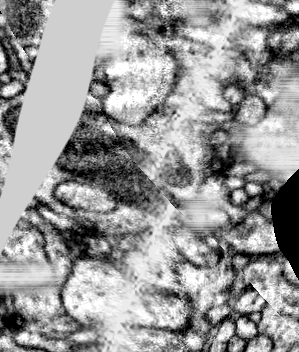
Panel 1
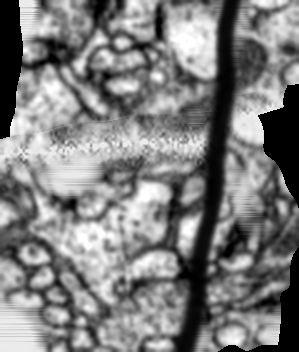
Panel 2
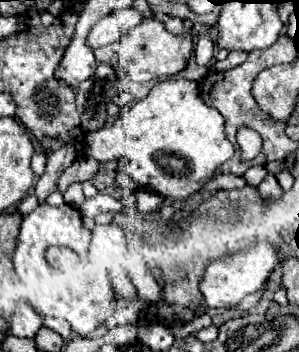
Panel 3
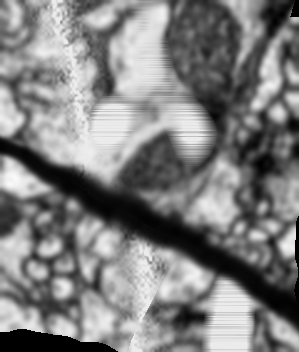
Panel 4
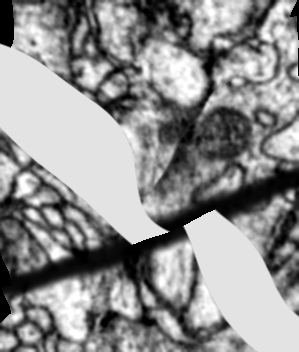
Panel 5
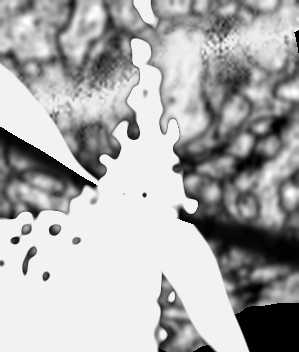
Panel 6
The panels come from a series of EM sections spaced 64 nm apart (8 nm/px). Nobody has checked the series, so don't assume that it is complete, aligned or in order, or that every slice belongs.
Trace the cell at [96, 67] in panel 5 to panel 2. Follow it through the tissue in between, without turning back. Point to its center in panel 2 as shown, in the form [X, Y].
[105, 60]

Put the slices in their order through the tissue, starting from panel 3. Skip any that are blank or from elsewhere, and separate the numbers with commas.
3, 6, 5, 2, 1, 4

